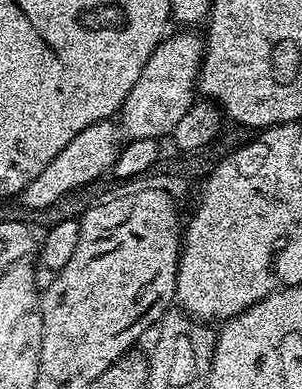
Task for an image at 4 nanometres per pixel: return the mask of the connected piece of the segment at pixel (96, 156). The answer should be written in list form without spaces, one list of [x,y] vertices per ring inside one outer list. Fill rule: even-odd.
[[[111,119],[93,123],[93,127],[85,127],[85,131],[81,131],[81,135],[76,135],[63,148],[61,155],[57,155],[57,159],[53,159],[53,163],[49,163],[49,167],[45,167],[45,171],[41,171],[37,179],[33,179],[33,183],[23,188],[22,208],[27,211],[44,209],[57,203],[65,195],[75,192],[76,189],[83,189],[89,183],[100,180],[106,174],[103,172],[106,169],[108,172],[115,164],[121,148],[119,137],[121,138],[120,126]]]

